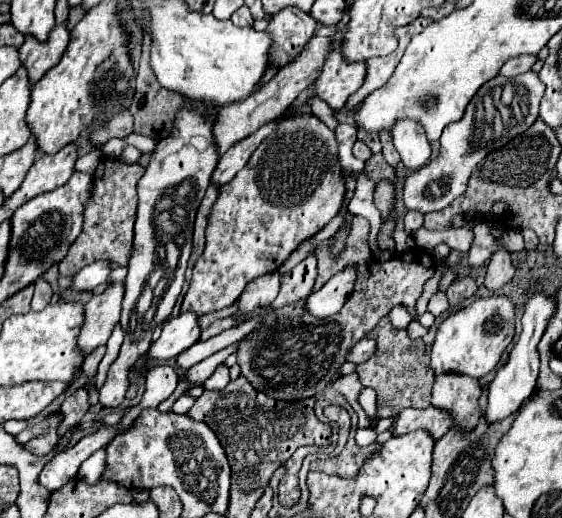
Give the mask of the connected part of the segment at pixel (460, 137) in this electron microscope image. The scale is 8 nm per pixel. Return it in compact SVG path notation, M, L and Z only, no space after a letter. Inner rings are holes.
M528 71L514 79L506 79L498 75L490 83L486 83L478 95L468 103L462 121L450 123L446 131L440 137L440 155L424 165L422 169L408 175L404 183L404 205L406 209L416 209L422 213L440 211L448 207L456 197L460 197L466 191L466 183L470 177L470 171L480 163L490 151L506 145L510 139L526 131L536 119L538 119L538 105L544 95L544 83L538 79L538 73ZM504 91L504 95L502 95ZM482 97L488 97L488 103L496 103L496 117L488 119L484 115ZM510 99L510 101L508 101Z

